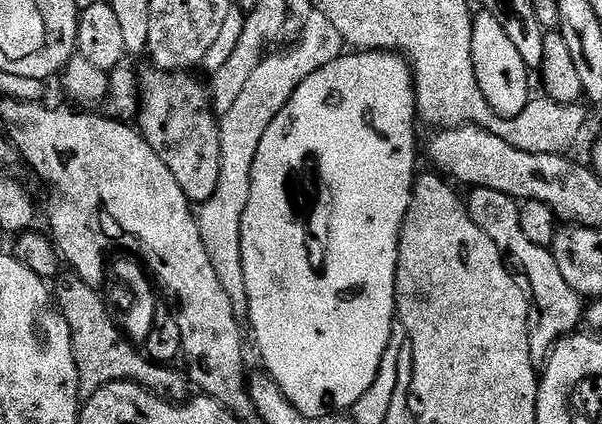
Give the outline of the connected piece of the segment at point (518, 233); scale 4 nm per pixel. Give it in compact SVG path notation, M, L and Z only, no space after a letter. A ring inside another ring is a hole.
M472 188L470 190L471 198L465 201L467 216L477 226L481 227L481 231L485 231L485 235L489 235L489 239L493 239L493 243L501 250L512 262L523 268L522 280L525 282L526 288L529 290L530 300L533 302L531 306L531 318L529 319L529 347L531 348L531 358L536 363L543 363L550 358L555 345L567 334L572 334L580 328L581 322L585 317L585 301L579 296L577 291L573 291L573 287L569 287L569 283L565 283L565 275L561 275L561 267L557 267L557 259L552 255L547 245L539 245L536 241L532 241L529 235L525 235L523 230L523 218L521 216L521 205L518 200L511 198L501 191L491 189Z

